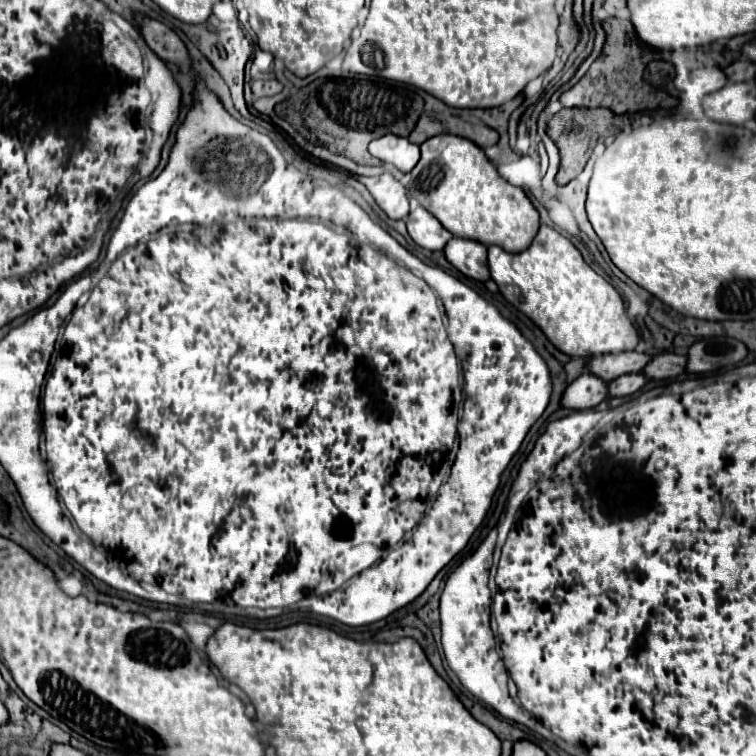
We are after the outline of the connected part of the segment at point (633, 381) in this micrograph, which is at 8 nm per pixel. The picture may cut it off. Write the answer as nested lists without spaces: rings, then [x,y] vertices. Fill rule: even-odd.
[[[632,373],[632,375],[622,375],[610,383],[610,397],[626,397],[636,391],[640,391],[648,383],[648,377],[644,373]]]

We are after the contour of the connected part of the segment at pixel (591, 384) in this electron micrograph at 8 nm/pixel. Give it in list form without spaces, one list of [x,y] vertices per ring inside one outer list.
[[[582,373],[576,381],[572,381],[564,395],[562,405],[568,409],[592,409],[600,405],[608,397],[608,383],[594,373]]]

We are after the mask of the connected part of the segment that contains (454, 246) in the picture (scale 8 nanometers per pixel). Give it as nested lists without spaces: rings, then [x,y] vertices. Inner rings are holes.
[[[452,237],[446,243],[444,253],[446,259],[466,277],[472,277],[476,281],[486,281],[490,277],[486,263],[486,245],[472,239]]]

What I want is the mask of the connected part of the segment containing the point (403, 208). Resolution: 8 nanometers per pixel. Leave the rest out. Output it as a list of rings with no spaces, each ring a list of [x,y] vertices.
[[[382,173],[376,177],[358,177],[358,181],[366,185],[378,207],[390,219],[402,219],[408,215],[406,187],[392,173]]]

